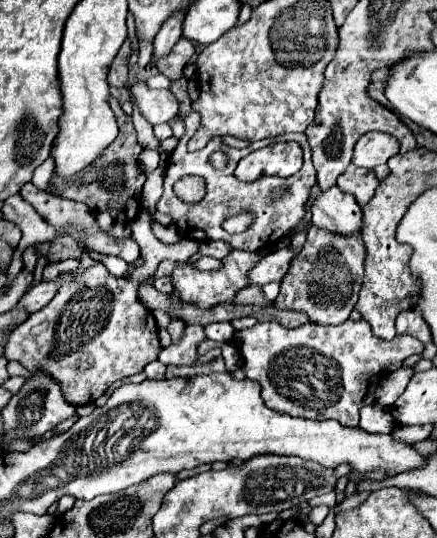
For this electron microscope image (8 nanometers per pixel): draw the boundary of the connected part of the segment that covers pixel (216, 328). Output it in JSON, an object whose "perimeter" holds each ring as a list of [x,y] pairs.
{"perimeter":[[[213,322],[205,326],[205,334],[209,340],[215,340],[215,342],[231,342],[235,330],[231,322]]]}

